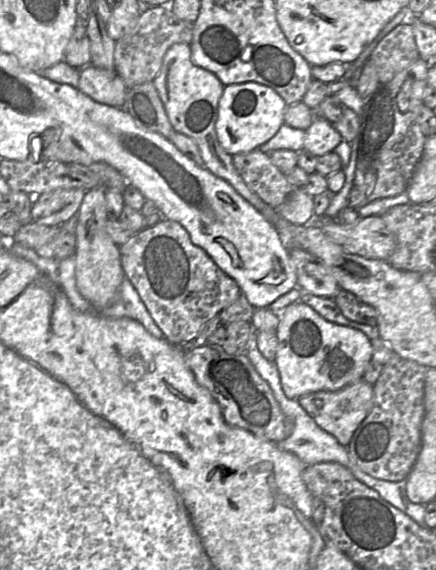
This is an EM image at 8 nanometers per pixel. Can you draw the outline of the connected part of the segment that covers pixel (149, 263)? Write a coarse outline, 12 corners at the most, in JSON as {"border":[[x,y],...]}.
{"border":[[162,218],[119,246],[164,338],[192,344],[241,294]]}

